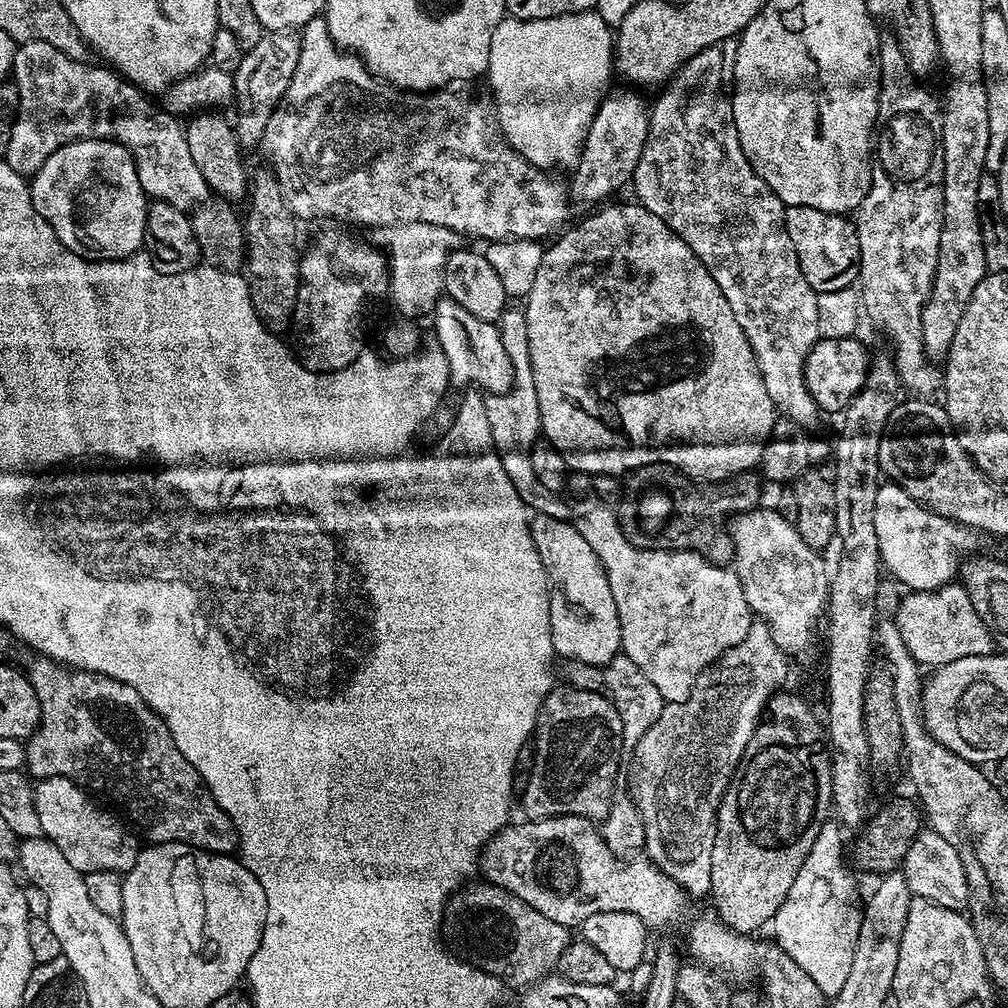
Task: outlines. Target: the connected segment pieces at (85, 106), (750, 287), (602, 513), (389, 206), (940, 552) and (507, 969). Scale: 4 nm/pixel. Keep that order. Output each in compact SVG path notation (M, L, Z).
M26 40L17 47L11 75L18 86L20 105L16 111L14 130L10 134L10 146L6 146L2 153L4 161L19 176L31 178L40 169L42 162L46 162L46 158L50 158L50 154L54 154L54 150L64 144L72 144L75 140L117 140L132 151L145 196L152 200L170 202L170 206L185 210L191 210L209 199L208 183L198 171L198 166L190 154L190 146L186 146L186 134L181 121L159 103L151 104L148 101L151 99L119 72L108 66L99 68L92 63L70 58L62 54L62 50L54 50L50 42Z
M719 47L707 48L694 54L689 60L685 60L683 66L672 76L671 80L663 85L661 92L664 93L657 98L656 105L654 103L651 105L648 113L646 146L642 146L642 158L638 158L638 166L630 181L630 188L636 191L635 199L643 208L650 210L650 214L658 214L658 218L662 218L662 222L666 222L666 226L670 226L670 230L674 230L674 234L678 234L678 238L682 238L682 242L686 242L686 246L690 246L690 250L694 250L694 254L702 262L702 266L706 266L706 270L710 270L710 278L714 278L714 282L718 282L718 290L722 290L722 294L726 294L726 302L730 302L730 310L734 310L734 318L738 318L738 326L742 326L742 330L750 342L750 350L754 350L758 370L766 382L766 394L770 394L777 409L783 415L785 412L786 415L793 416L796 420L805 420L806 423L812 424L816 419L821 419L822 413L820 407L814 402L814 398L810 396L810 390L806 390L804 367L810 350L821 339L818 332L817 293L810 286L810 282L806 282L806 274L802 274L802 266L798 266L798 254L794 250L794 242L790 242L790 234L786 234L786 222L784 221L786 205L780 201L778 194L774 194L774 190L770 190L770 186L766 186L766 182L762 182L762 178L754 170L754 166L750 166L750 162L742 150L742 142L738 142L732 101L722 82L722 54Z
M596 502L593 508L586 509L581 516L579 513L575 517L574 523L578 534L582 534L582 538L586 538L586 543L590 545L590 550L594 550L594 554L598 554L598 558L606 570L606 578L610 582L610 594L614 594L614 606L618 608L620 646L623 655L628 656L630 662L634 662L634 666L638 666L638 670L642 670L642 674L646 674L646 678L650 678L650 682L654 682L654 687L658 690L658 694L662 694L665 704L686 702L686 698L690 698L690 690L694 686L694 682L704 673L705 668L709 664L715 664L723 652L736 646L746 636L750 626L754 623L754 613L746 602L746 594L742 594L742 582L738 582L736 573L731 567L711 564L706 562L706 558L702 558L693 552L672 552L666 549L658 549L655 546L635 548L628 541L628 536L624 533L624 528L620 525L619 518L608 508L611 507L607 503Z
M317 18L304 25L299 33L300 53L298 66L294 70L294 78L281 98L272 117L266 122L266 130L258 145L264 151L267 167L278 178L278 186L282 186L282 194L290 206L290 210L301 221L312 220L315 216L350 216L362 224L369 224L375 230L387 230L398 224L410 222L430 222L434 226L446 226L459 232L463 237L481 236L484 242L495 240L530 239L543 241L543 236L551 237L564 225L570 205L570 192L560 180L552 177L551 171L531 164L521 152L515 152L507 140L500 135L494 123L494 112L487 103L471 100L464 92L456 90L433 90L430 92L409 92L403 88L393 88L375 76L359 56L340 48L330 38L330 30L323 18Z
M891 482L881 483L874 502L874 534L883 571L915 592L929 592L953 583L962 567L962 557L977 551L975 531L938 515Z
M487 882L476 883L465 883L449 896L442 921L443 943L460 959L468 961L484 972L489 972L491 976L497 976L505 985L513 984L516 990L527 988L543 976L553 975L562 958L562 950L566 950L570 943L569 929L551 918L538 914L534 906L526 906L526 902L518 898L518 894L510 894L510 890L502 886Z

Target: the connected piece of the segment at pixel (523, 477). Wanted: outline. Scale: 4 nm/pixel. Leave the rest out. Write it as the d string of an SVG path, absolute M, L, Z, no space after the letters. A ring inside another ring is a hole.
M505 307L498 321L502 346L506 346L506 354L512 363L512 374L510 383L506 390L496 390L484 396L484 409L486 410L486 422L490 422L490 434L496 443L496 450L500 453L500 461L514 482L514 490L518 490L518 498L533 513L558 518L559 520L571 521L574 511L563 499L561 493L546 490L542 482L534 474L534 466L530 466L528 452L537 438L540 431L540 411L538 410L538 394L534 390L534 374L530 366L530 342L526 338L526 318L519 307ZM507 448L512 448L506 452ZM516 448L524 448L519 452Z

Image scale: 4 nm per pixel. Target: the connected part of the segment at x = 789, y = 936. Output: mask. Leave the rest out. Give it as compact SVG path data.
M835 819L824 821L818 830L818 838L814 838L814 844L810 846L810 854L806 854L806 862L802 862L798 870L798 878L794 878L794 886L790 886L790 894L786 894L786 902L778 906L778 914L774 914L770 925L775 943L779 944L783 952L790 954L790 958L794 958L794 962L798 962L798 966L802 966L802 970L814 978L814 982L818 982L824 995L829 998L842 990L842 982L846 982L846 974L850 974L850 962L854 958L862 915L858 900L856 904L856 880L846 869L840 868L846 856L846 844L844 848L840 832L841 825Z

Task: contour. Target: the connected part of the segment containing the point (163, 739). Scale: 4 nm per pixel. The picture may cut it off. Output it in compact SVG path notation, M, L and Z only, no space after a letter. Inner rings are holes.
M36 658L36 661L29 668L26 668L26 675L28 681L34 686L34 694L38 694L38 702L40 703L40 726L28 737L24 744L24 768L26 772L29 772L27 775L33 781L45 780L51 776L61 776L62 778L70 778L78 787L87 790L89 793L108 792L109 798L117 804L115 807L139 829L142 836L142 831L144 831L145 837L143 836L143 839L148 844L182 842L207 852L232 854L237 851L238 841L236 839L236 830L232 826L232 820L218 806L218 802L214 802L210 790L204 785L204 781L200 779L198 770L194 770L194 766L190 766L190 762L186 762L186 758L178 750L170 730L164 724L164 719L145 702L142 694L138 694L138 690L134 690L134 686L126 686L126 682L120 682L101 672L88 672L85 668L70 668L47 658Z

